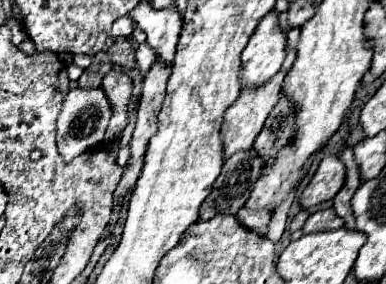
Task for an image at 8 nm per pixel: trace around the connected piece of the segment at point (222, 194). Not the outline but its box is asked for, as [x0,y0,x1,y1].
[200,151,262,221]

